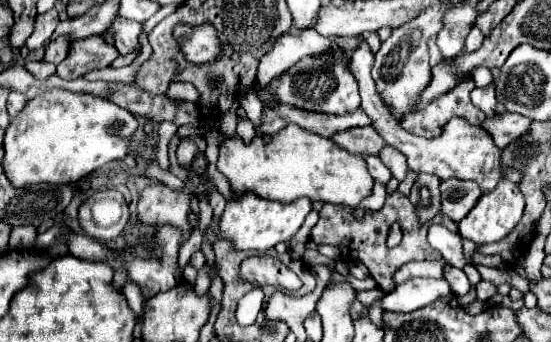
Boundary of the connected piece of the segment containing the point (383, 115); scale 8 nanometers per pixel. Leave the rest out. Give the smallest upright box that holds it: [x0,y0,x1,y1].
[352,47,502,191]

